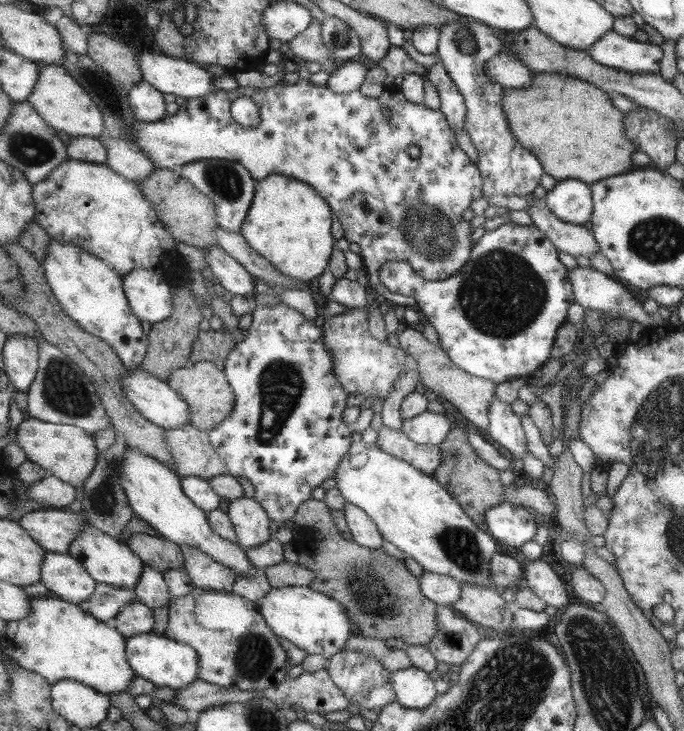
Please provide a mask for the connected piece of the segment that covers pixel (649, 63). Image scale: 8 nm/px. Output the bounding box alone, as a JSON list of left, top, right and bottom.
[585,32,663,75]

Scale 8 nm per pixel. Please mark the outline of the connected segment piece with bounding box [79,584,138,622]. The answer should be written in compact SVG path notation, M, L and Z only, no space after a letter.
M98 584L96 591L88 601L79 606L94 617L103 622L116 618L122 611L123 606L137 601L136 592L133 589L113 586L109 584Z

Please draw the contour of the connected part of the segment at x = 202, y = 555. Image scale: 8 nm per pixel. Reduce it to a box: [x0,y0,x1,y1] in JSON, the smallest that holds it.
[180,546,237,592]

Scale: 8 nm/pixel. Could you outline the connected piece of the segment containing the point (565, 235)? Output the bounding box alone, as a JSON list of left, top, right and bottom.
[525,197,598,258]

